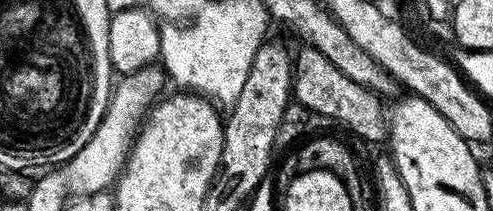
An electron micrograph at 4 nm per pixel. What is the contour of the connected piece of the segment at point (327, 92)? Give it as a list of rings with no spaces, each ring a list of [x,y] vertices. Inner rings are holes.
[[[310,46],[300,47],[299,53],[293,56],[293,100],[305,106],[308,113],[324,116],[325,119],[340,120],[349,131],[371,144],[379,144],[388,139],[389,116],[383,112],[384,101],[378,92],[371,92],[365,86],[353,82],[353,78],[345,78],[325,54]]]

